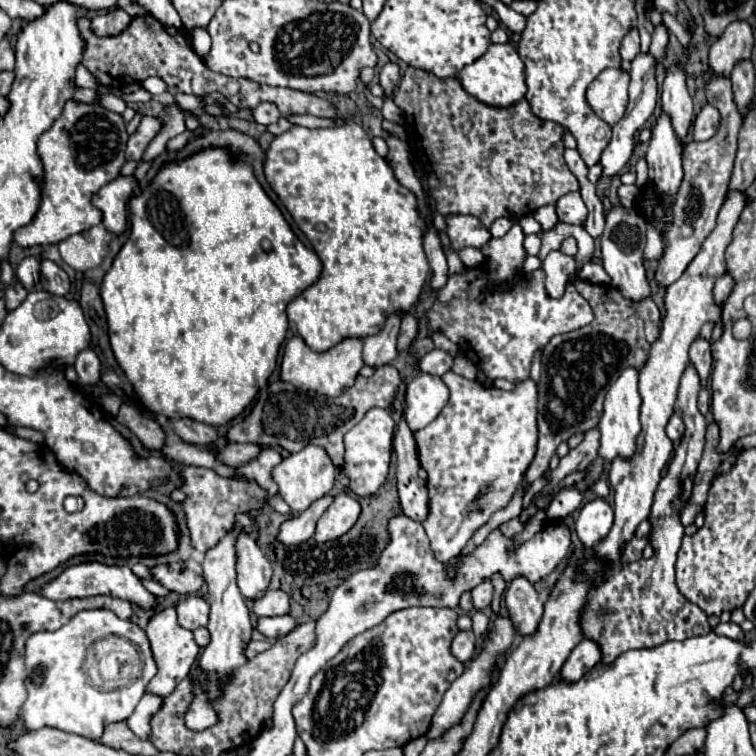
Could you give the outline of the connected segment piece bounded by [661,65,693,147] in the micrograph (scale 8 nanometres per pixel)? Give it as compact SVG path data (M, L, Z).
M679 65L669 69L665 77L663 93L661 93L661 107L669 115L671 125L675 127L675 135L683 147L683 139L693 119L693 103L685 87L685 71Z

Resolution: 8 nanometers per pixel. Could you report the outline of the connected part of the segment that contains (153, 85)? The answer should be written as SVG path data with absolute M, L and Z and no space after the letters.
M147 77L143 83L141 83L147 91L151 91L153 95L161 95L167 91L167 83L163 83L163 79L159 77Z

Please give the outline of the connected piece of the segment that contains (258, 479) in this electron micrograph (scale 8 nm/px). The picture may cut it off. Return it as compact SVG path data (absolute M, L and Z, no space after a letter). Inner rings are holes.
M265 447L261 453L251 459L251 463L245 463L243 467L235 467L233 477L221 477L213 469L203 467L185 467L181 471L181 491L187 495L187 499L181 503L185 517L187 517L187 529L191 533L191 545L205 553L211 547L223 539L229 531L235 527L235 517L239 513L251 513L261 509L267 503L267 495L273 497L277 493L277 483L271 479L271 469L281 463L279 451Z

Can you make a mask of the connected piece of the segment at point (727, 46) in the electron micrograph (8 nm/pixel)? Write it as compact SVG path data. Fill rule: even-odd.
M747 21L729 23L727 31L723 31L723 35L713 43L709 51L709 65L713 73L731 75L733 65L739 59L747 59L751 55L753 43L753 29Z

